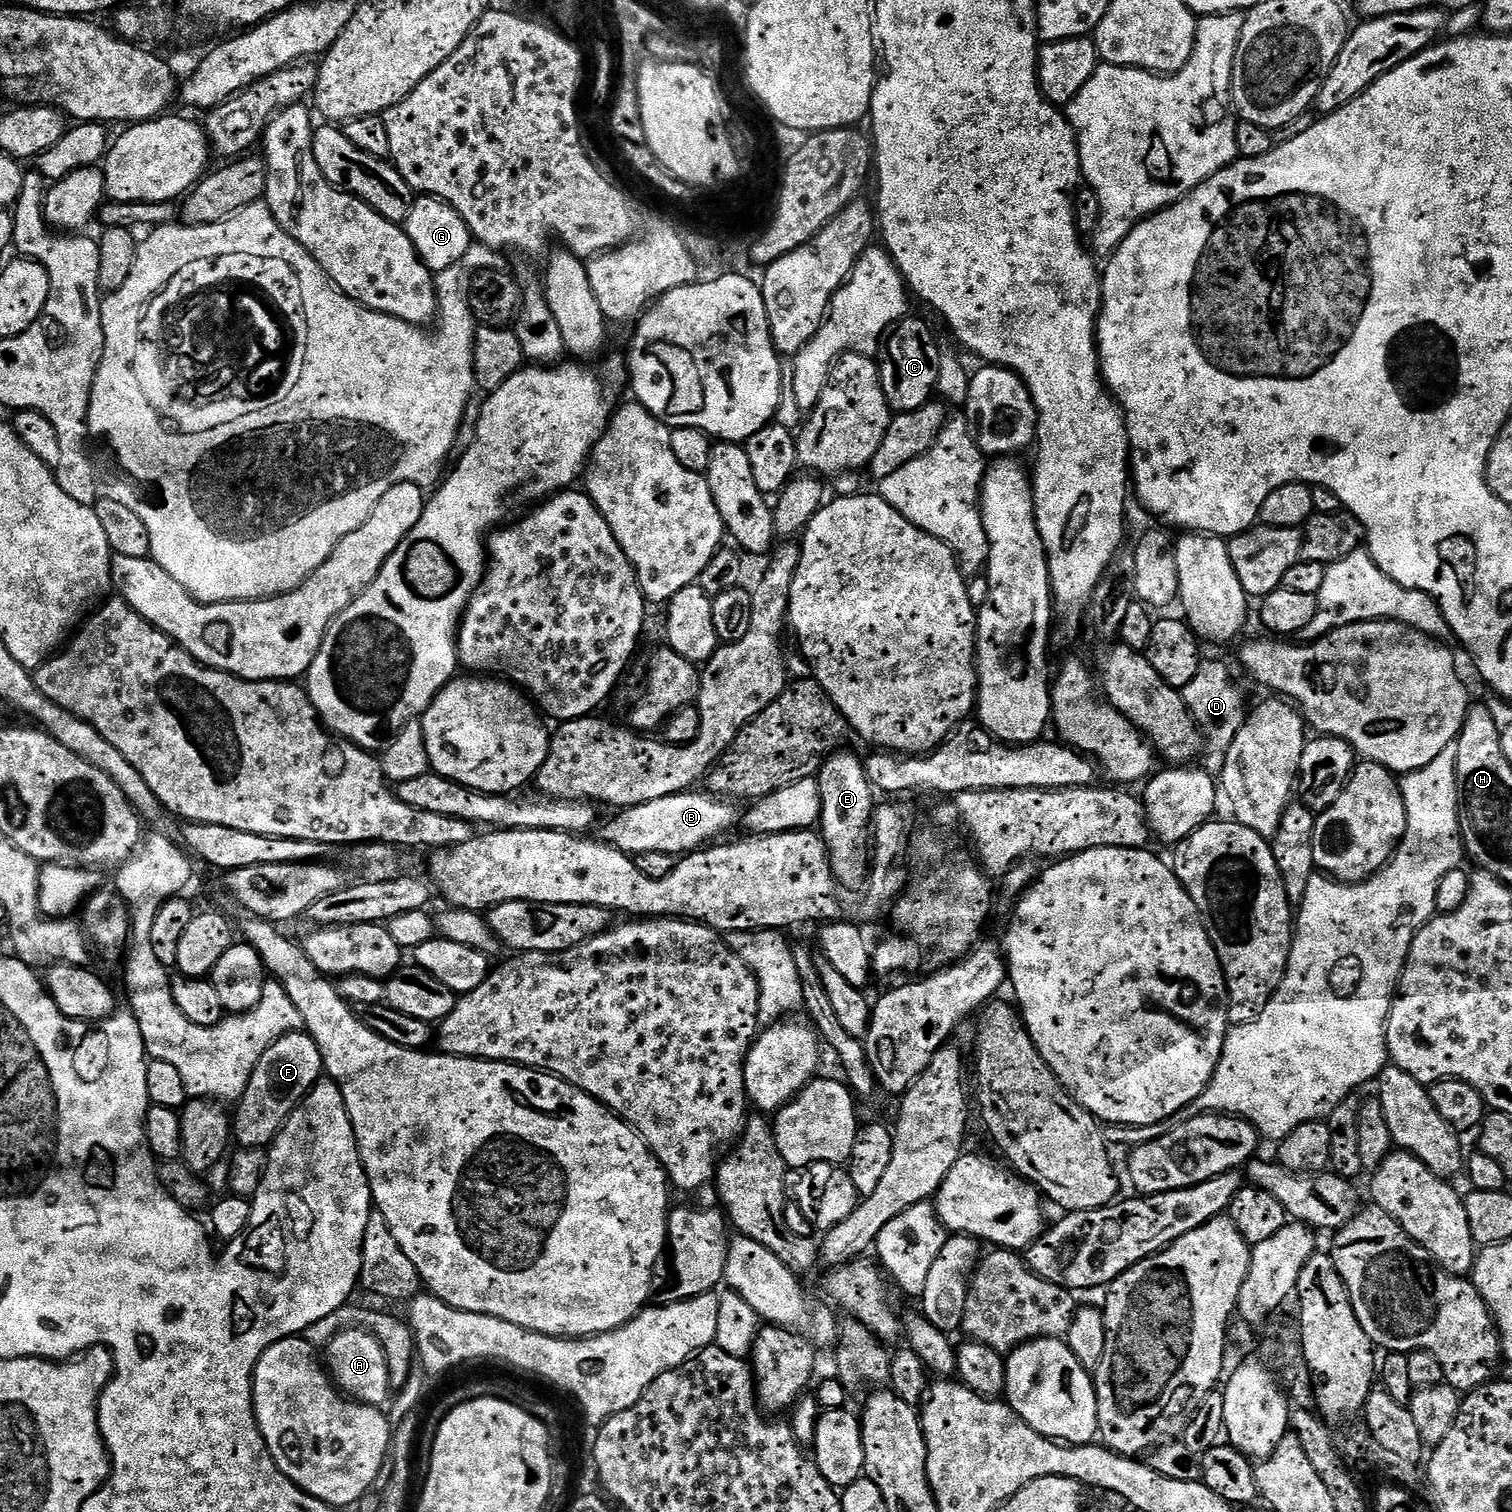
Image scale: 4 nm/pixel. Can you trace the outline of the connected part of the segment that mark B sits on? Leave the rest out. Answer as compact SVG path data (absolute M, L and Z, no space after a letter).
M689 790L679 792L673 796L666 798L654 798L654 802L642 802L642 806L630 806L623 810L617 811L613 820L608 820L599 829L599 839L605 844L614 846L618 850L622 850L627 856L635 858L638 854L646 854L653 850L662 850L662 854L670 854L677 858L683 857L689 852L697 851L722 832L728 831L736 822L738 822L738 812L736 816L737 805L731 799L721 798L709 794L704 790Z

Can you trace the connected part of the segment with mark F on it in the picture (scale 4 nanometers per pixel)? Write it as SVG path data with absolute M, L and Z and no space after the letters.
M301 1030L278 1038L278 1042L262 1054L258 1066L254 1066L254 1074L235 1105L236 1116L234 1112L230 1120L235 1143L242 1148L267 1149L284 1129L288 1116L324 1075L322 1054L312 1036Z

